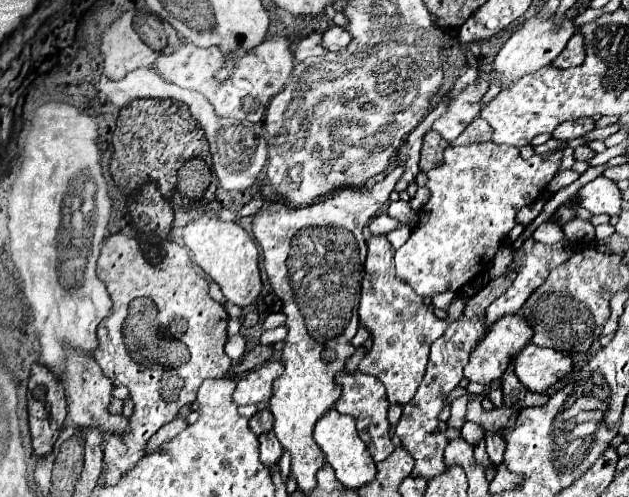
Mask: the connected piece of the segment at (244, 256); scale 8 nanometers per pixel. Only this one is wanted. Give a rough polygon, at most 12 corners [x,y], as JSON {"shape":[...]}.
{"shape":[[202,215],[184,241],[228,301],[262,291],[258,247],[238,223]]}

